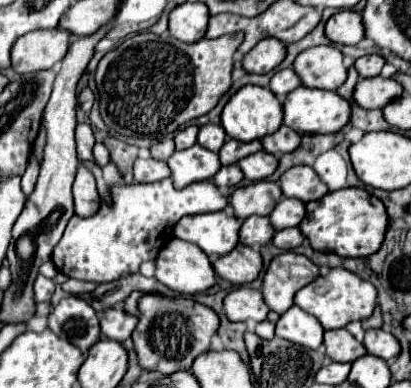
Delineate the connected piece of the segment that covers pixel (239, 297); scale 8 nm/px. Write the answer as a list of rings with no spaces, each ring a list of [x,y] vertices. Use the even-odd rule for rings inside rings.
[[[237,288],[225,298],[225,314],[231,322],[245,322],[245,320],[263,322],[267,320],[269,312],[271,310],[263,300],[261,290]]]

